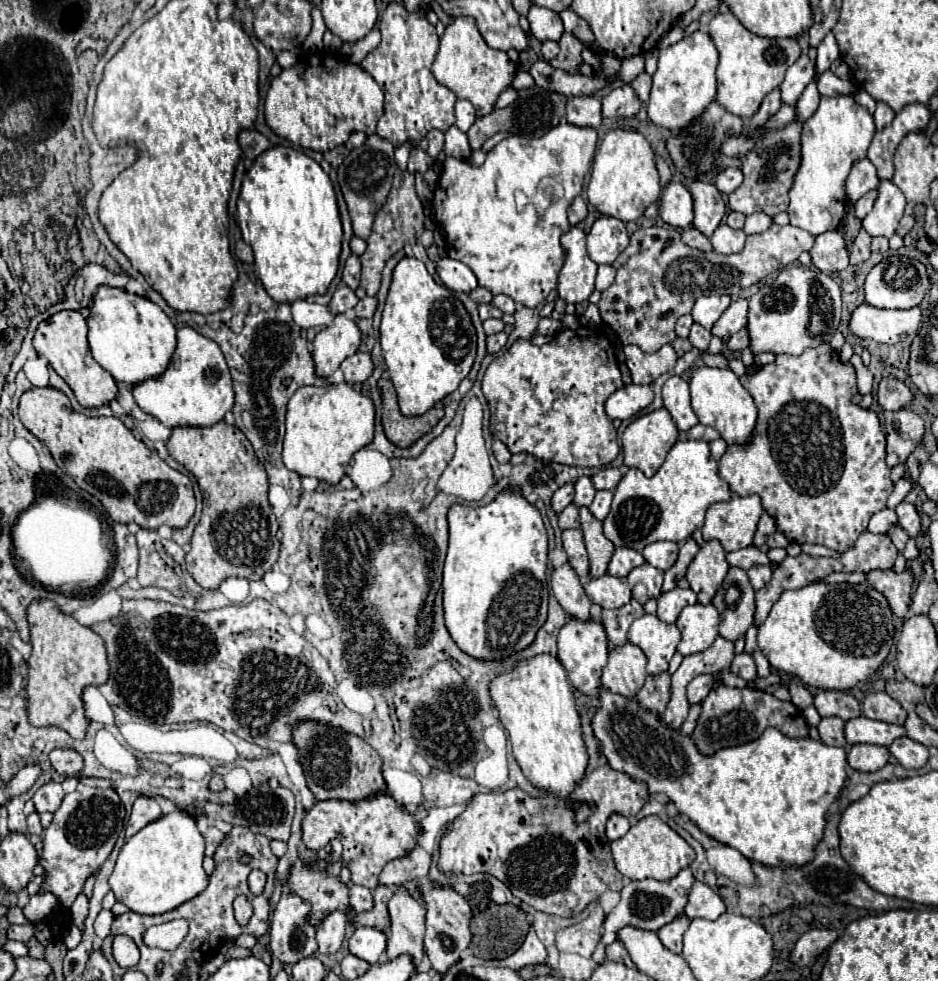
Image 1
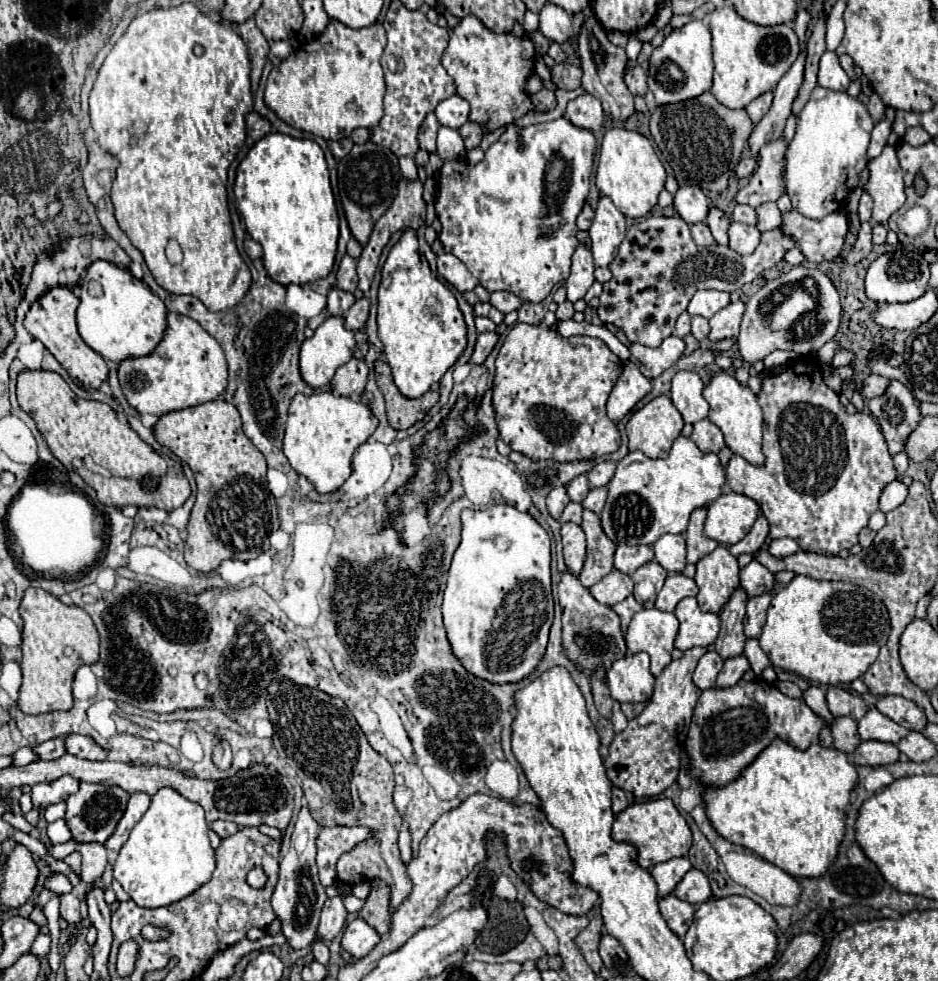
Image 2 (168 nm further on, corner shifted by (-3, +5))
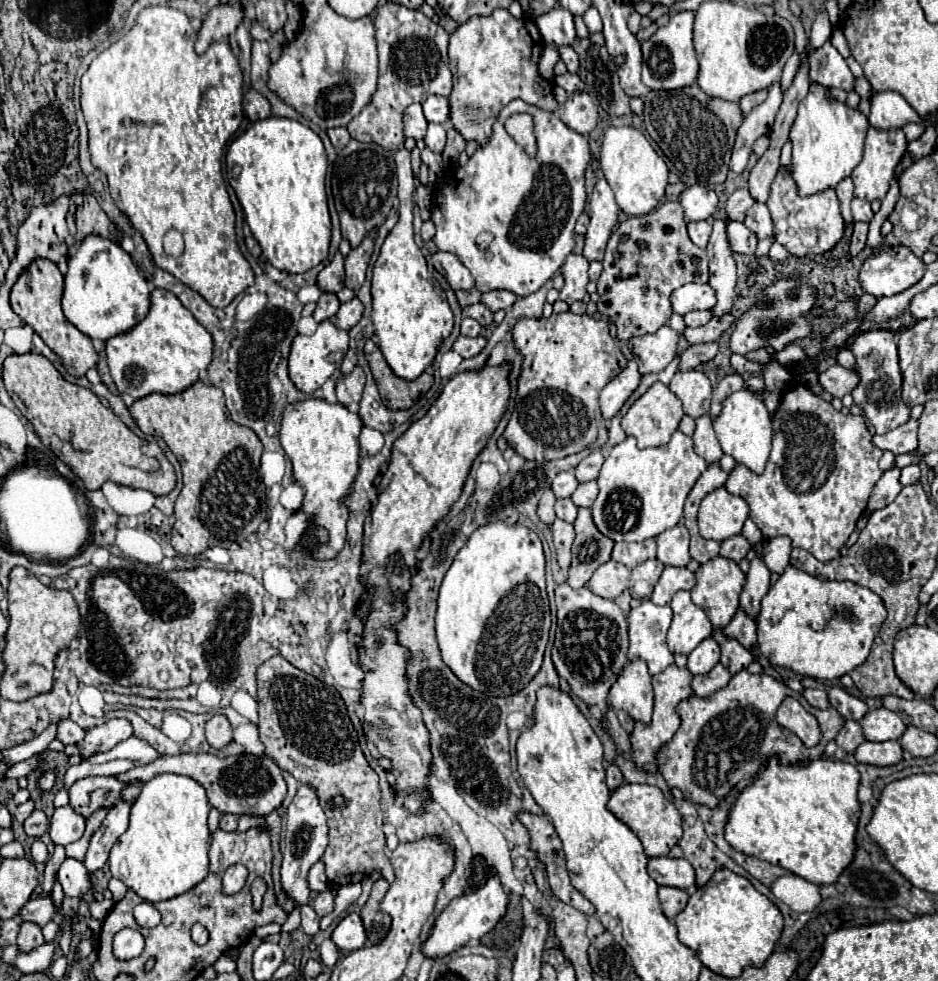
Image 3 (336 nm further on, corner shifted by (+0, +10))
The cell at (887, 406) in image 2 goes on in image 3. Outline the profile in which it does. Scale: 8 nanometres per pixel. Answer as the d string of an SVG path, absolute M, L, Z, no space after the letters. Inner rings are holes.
M890 330L860 332L850 342L850 350L856 358L856 374L860 378L860 384L852 392L854 404L864 410L864 414L868 416L876 434L890 432L896 426L904 424L910 416L910 408L900 398L902 376L900 376L900 366L898 366L898 348L896 348L894 332L890 332Z

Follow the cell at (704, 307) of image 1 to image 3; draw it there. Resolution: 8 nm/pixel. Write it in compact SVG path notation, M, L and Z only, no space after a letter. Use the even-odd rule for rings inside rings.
M684 284L672 292L672 310L680 316L692 310L712 310L716 304L716 294L708 284Z

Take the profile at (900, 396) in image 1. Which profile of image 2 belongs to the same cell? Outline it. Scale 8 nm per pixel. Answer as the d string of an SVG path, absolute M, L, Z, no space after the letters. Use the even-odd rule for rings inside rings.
M869 375L869 377L863 381L861 393L865 393L869 399L873 399L873 397L881 397L881 393L885 393L887 387L889 387L889 379L887 379L887 377Z

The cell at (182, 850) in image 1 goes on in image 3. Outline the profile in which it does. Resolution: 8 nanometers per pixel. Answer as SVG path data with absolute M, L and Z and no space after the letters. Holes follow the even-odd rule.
M160 774L142 786L140 796L134 800L130 810L128 830L118 838L110 852L110 872L114 878L122 880L130 890L134 890L146 902L162 902L174 896L184 894L202 882L208 874L208 848L210 848L210 830L208 830L208 812L210 802L206 790L192 778L180 774Z

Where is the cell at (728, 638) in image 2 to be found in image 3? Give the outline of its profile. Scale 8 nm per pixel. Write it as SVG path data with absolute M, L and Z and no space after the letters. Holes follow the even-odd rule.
M716 630L714 632L714 638L716 642L720 644L722 648L722 664L728 668L730 674L736 674L744 668L748 668L752 662L754 662L754 656L750 650L746 650L738 640L732 640L732 638L726 638L722 634L722 630Z

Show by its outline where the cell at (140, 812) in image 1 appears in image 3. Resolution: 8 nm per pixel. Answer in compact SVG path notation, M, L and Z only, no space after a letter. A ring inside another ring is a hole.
M120 800L118 804L114 804L114 808L110 808L102 826L92 834L90 846L84 858L84 864L90 872L100 870L108 862L112 846L116 844L120 834L124 834L128 828L128 814L130 814L130 804Z

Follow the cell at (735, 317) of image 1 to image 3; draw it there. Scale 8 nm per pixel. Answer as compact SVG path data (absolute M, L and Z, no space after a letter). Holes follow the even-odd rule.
M726 314L720 318L712 318L708 324L704 326L698 326L698 328L686 328L682 334L684 338L688 340L688 344L704 344L704 342L714 342L718 340L726 328L734 322L734 316L732 314Z

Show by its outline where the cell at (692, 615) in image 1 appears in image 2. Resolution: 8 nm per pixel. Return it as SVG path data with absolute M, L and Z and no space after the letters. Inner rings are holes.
M695 597L681 599L675 607L675 615L679 619L679 633L675 639L675 647L679 651L687 651L697 645L711 645L719 633L721 619L717 613L705 613L699 609Z

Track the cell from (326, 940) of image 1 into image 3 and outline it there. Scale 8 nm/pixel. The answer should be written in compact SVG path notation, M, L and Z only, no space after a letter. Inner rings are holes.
M324 890L324 892L320 892L316 896L314 910L316 910L318 916L326 916L326 914L330 914L334 910L334 896L330 894L330 890Z

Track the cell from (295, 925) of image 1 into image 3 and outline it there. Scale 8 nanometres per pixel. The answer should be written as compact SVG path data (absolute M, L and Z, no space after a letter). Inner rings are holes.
M302 784L294 796L294 800L288 806L288 824L286 824L286 850L284 850L284 860L282 860L282 886L288 892L292 900L298 902L298 906L308 904L310 888L306 882L306 874L312 864L316 864L324 850L328 846L328 826L326 826L326 816L324 810L318 804L318 794L310 784Z

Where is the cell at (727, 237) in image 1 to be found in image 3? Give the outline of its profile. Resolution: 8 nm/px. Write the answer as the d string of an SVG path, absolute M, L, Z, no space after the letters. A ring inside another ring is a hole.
M730 222L726 226L726 232L728 232L732 252L736 252L736 254L754 254L758 238L742 222Z

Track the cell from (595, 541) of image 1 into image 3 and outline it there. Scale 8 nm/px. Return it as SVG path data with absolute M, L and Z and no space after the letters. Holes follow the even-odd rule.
M588 508L578 510L574 530L576 540L572 544L572 564L566 582L572 588L582 588L586 586L594 570L610 560L614 542L596 528Z

